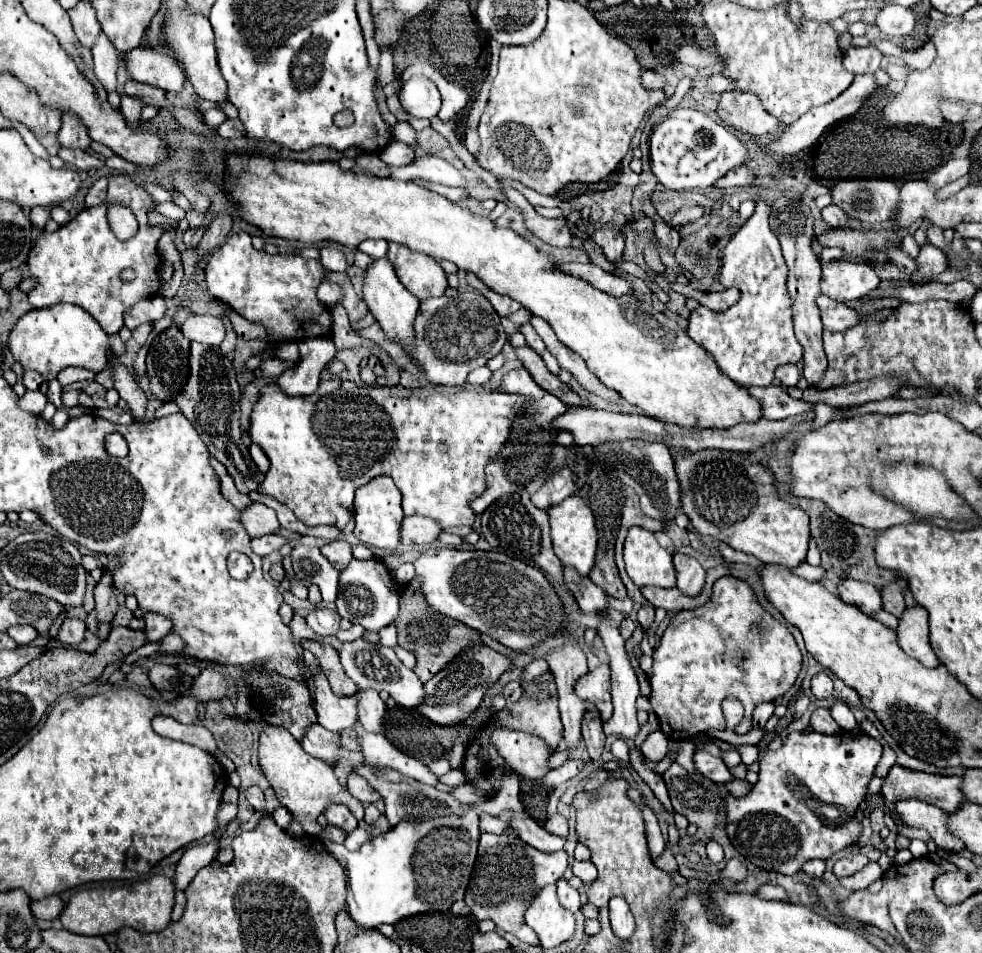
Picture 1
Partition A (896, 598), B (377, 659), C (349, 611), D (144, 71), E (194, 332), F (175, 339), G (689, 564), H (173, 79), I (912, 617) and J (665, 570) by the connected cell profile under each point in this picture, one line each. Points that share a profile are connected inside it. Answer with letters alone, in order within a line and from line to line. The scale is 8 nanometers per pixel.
A
B
C
D H
E
F
G
I
J

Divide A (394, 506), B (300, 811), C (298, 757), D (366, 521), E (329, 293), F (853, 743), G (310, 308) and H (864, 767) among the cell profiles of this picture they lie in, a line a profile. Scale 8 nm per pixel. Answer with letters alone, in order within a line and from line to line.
A D
B C
E
F H
G

